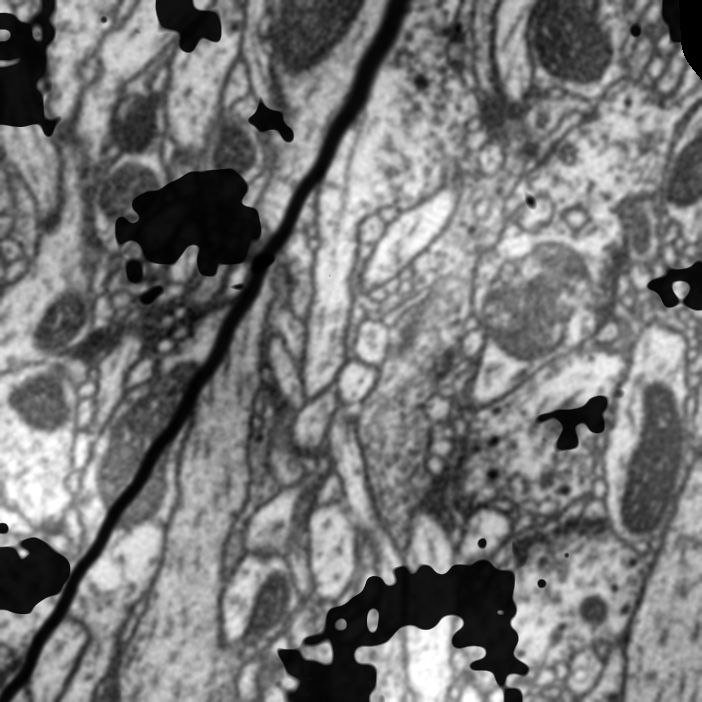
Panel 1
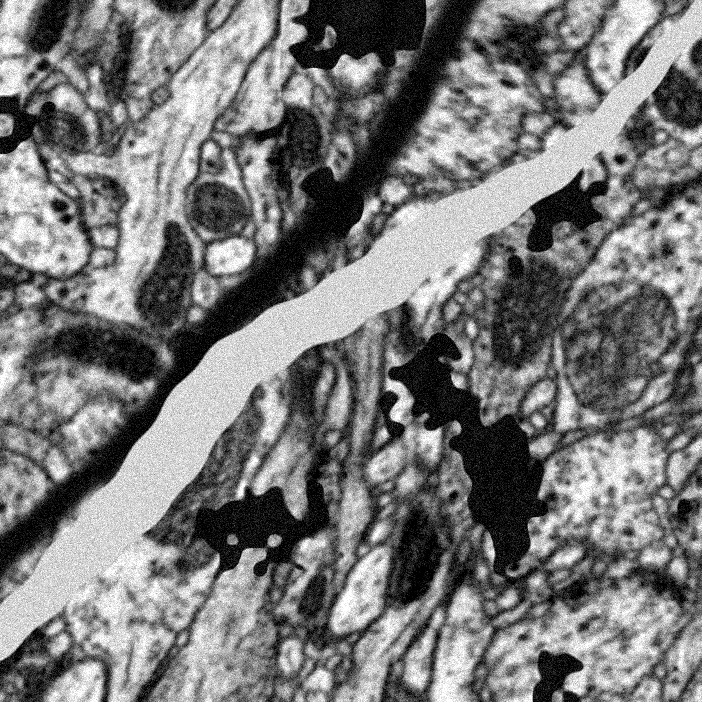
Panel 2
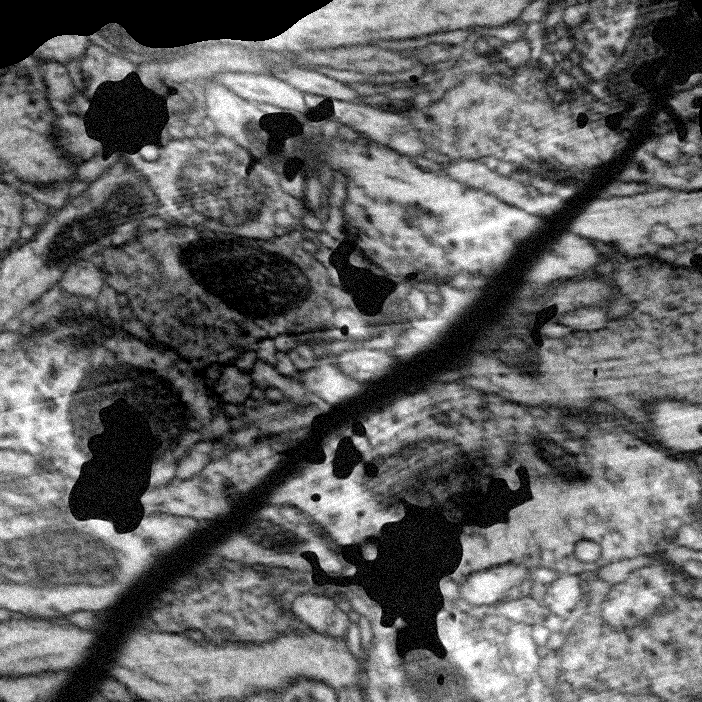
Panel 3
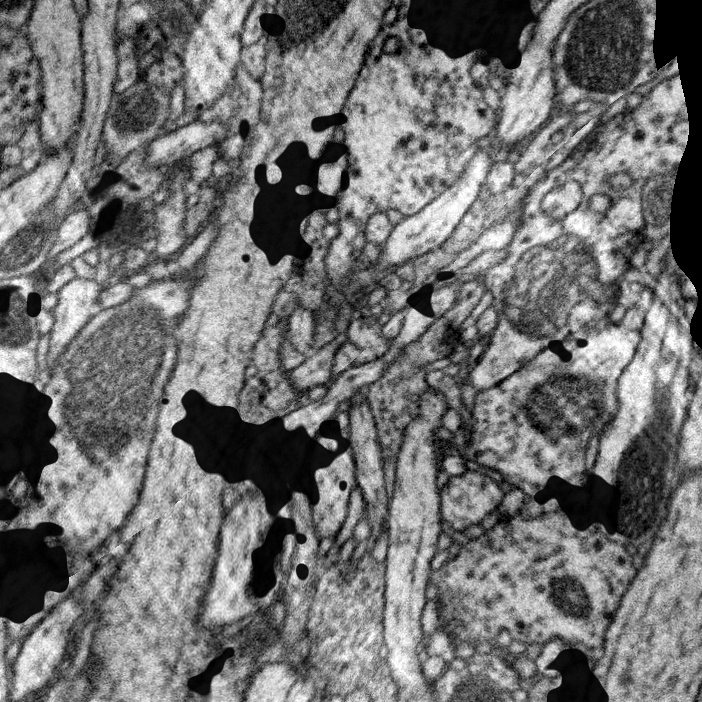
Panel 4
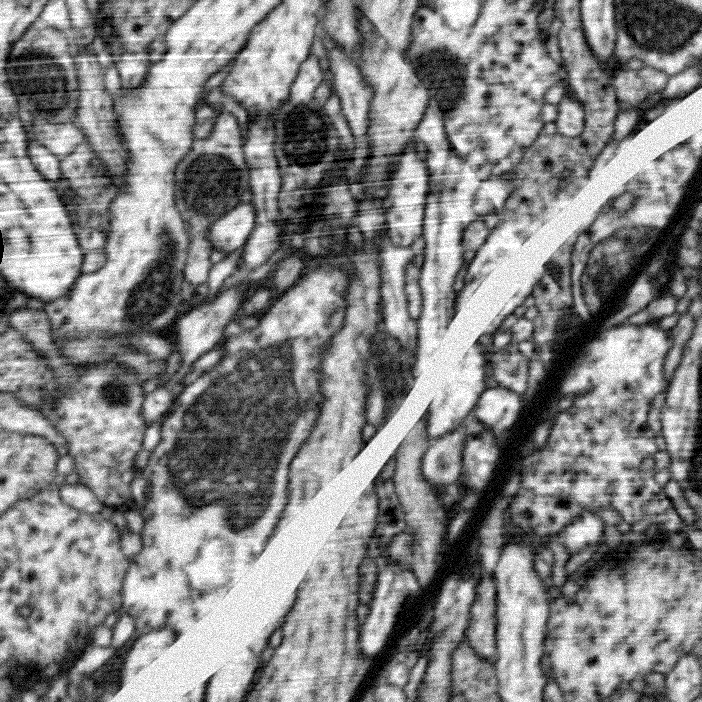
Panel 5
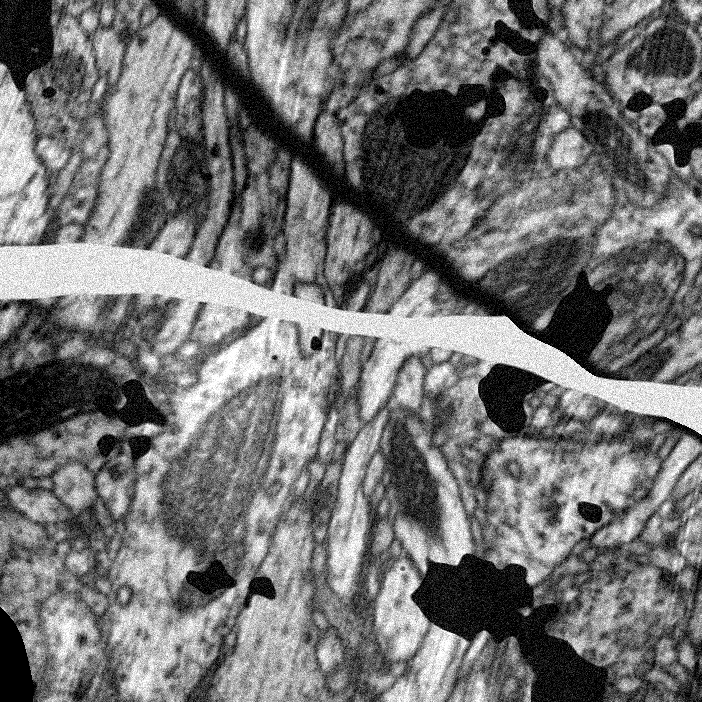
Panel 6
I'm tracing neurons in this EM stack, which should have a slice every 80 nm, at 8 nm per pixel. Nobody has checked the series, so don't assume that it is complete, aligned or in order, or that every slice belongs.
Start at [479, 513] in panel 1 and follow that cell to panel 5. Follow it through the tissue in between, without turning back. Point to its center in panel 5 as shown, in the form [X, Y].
[586, 532]

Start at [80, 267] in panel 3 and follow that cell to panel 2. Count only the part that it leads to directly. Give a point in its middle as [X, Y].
[590, 174]

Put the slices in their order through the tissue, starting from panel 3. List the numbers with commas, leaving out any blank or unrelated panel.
3, 6, 2, 5, 1, 4

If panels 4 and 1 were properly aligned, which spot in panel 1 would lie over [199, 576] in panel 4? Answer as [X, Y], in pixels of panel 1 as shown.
[202, 620]

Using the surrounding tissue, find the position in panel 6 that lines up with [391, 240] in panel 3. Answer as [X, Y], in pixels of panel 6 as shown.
[521, 465]

